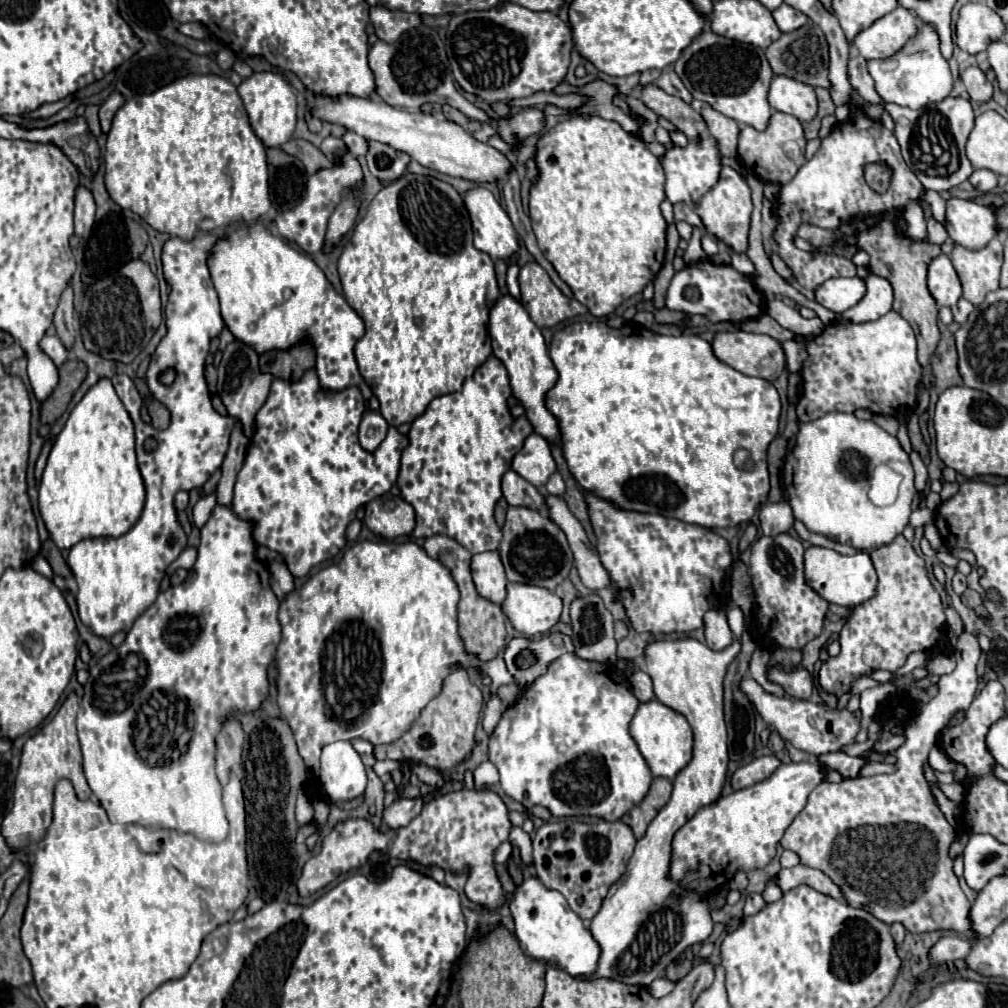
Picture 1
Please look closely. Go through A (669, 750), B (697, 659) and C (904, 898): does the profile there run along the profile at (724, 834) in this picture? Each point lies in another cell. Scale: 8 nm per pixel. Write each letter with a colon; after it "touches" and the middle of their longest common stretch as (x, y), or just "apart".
A: apart
B: touches (670, 852)
C: touches (799, 811)

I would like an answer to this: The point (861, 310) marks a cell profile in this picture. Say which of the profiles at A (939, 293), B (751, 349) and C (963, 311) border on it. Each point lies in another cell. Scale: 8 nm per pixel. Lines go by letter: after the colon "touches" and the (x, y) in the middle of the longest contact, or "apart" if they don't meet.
A: apart
B: apart
C: apart

